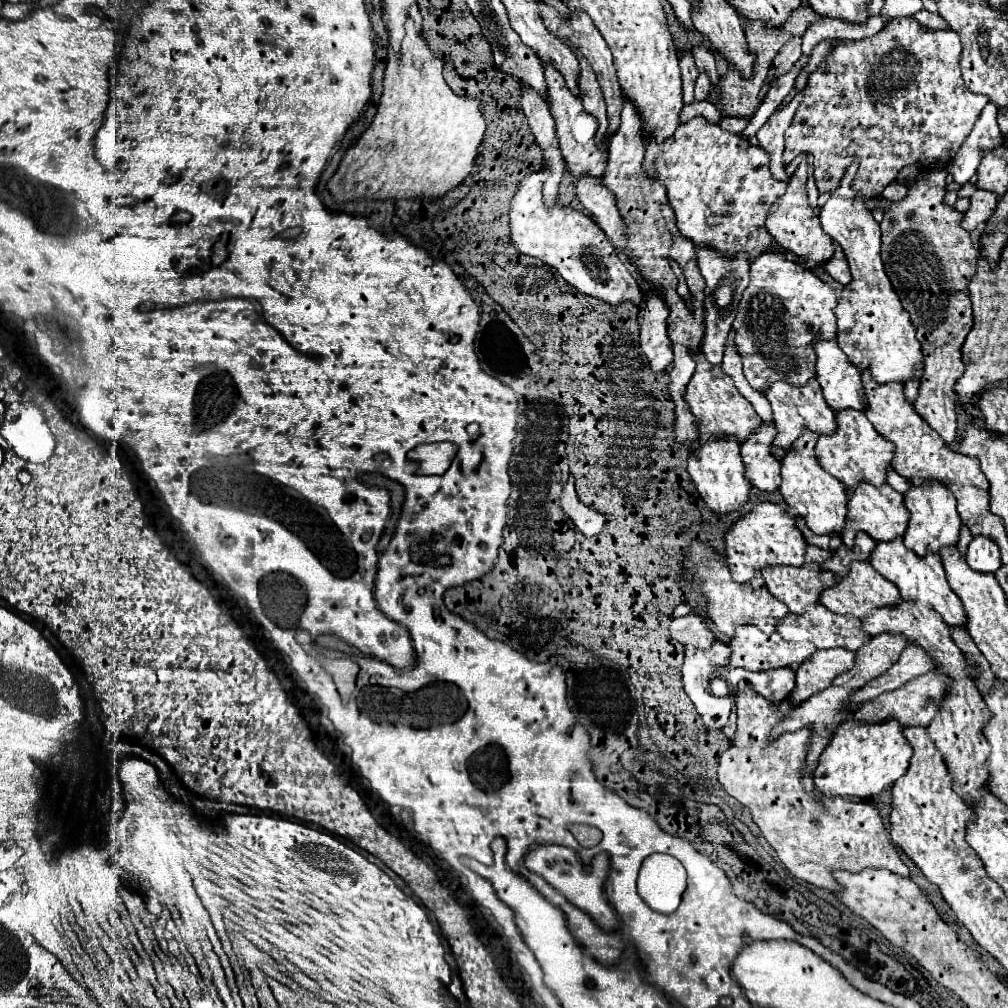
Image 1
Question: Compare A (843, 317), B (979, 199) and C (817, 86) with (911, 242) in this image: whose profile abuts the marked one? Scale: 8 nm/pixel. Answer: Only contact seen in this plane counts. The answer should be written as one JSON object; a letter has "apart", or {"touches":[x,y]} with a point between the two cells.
{"A":{"touches":[901,302]},"B":{"touches":[961,226]},"C":{"touches":[929,169]}}

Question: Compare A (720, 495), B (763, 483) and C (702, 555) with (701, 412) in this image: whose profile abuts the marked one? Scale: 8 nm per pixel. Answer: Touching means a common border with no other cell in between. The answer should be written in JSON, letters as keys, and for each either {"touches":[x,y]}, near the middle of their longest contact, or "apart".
{"A":{"touches":[722,436]},"B":{"touches":[752,435]},"C":"apart"}

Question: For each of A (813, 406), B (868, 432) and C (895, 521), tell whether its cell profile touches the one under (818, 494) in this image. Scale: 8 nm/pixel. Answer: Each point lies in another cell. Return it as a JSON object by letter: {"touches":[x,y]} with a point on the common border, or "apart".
{"A":{"touches":[801,435]},"B":{"touches":[825,469]},"C":{"touches":[847,512]}}

